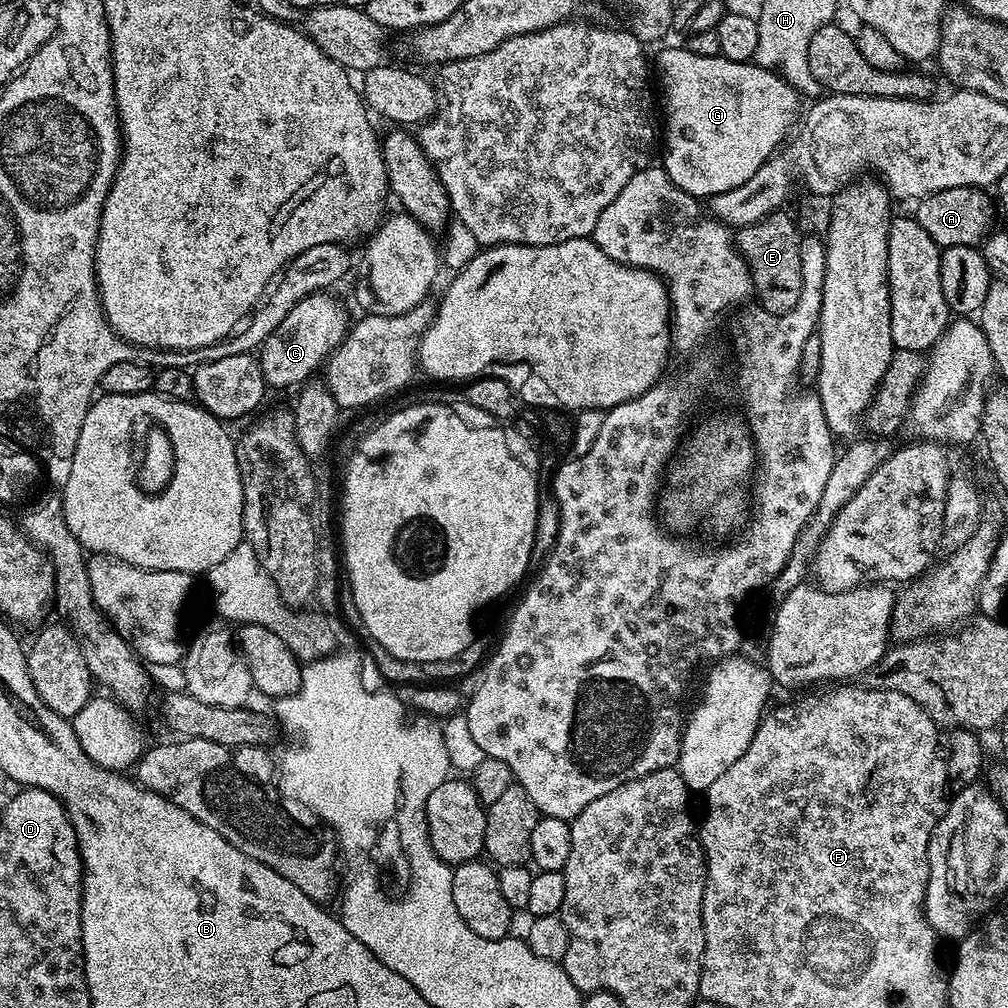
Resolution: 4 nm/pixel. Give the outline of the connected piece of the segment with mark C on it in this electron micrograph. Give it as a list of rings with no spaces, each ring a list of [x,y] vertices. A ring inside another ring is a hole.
[[[328,290],[316,291],[302,298],[282,318],[278,330],[270,334],[258,349],[260,369],[264,375],[264,383],[269,389],[292,388],[303,385],[313,379],[319,366],[339,348],[344,337],[348,335],[350,319],[344,304]]]

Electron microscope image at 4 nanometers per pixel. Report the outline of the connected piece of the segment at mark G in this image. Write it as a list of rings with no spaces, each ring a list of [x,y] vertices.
[[[687,46],[664,48],[661,50],[656,64],[654,60],[654,76],[655,79],[656,76],[660,79],[660,92],[658,88],[659,99],[660,96],[664,99],[664,112],[662,108],[662,144],[664,140],[664,161],[662,161],[662,167],[664,173],[674,182],[674,186],[686,190],[690,195],[697,198],[711,198],[722,194],[726,190],[734,190],[734,186],[742,186],[746,182],[746,178],[751,178],[774,155],[777,149],[789,139],[790,133],[793,131],[794,125],[802,112],[802,107],[800,108],[802,97],[797,92],[796,87],[793,84],[787,84],[784,78],[777,75],[776,72],[771,72],[768,68],[759,68],[754,62],[739,64],[738,62],[730,62],[721,55],[702,58],[698,54],[691,52]]]

